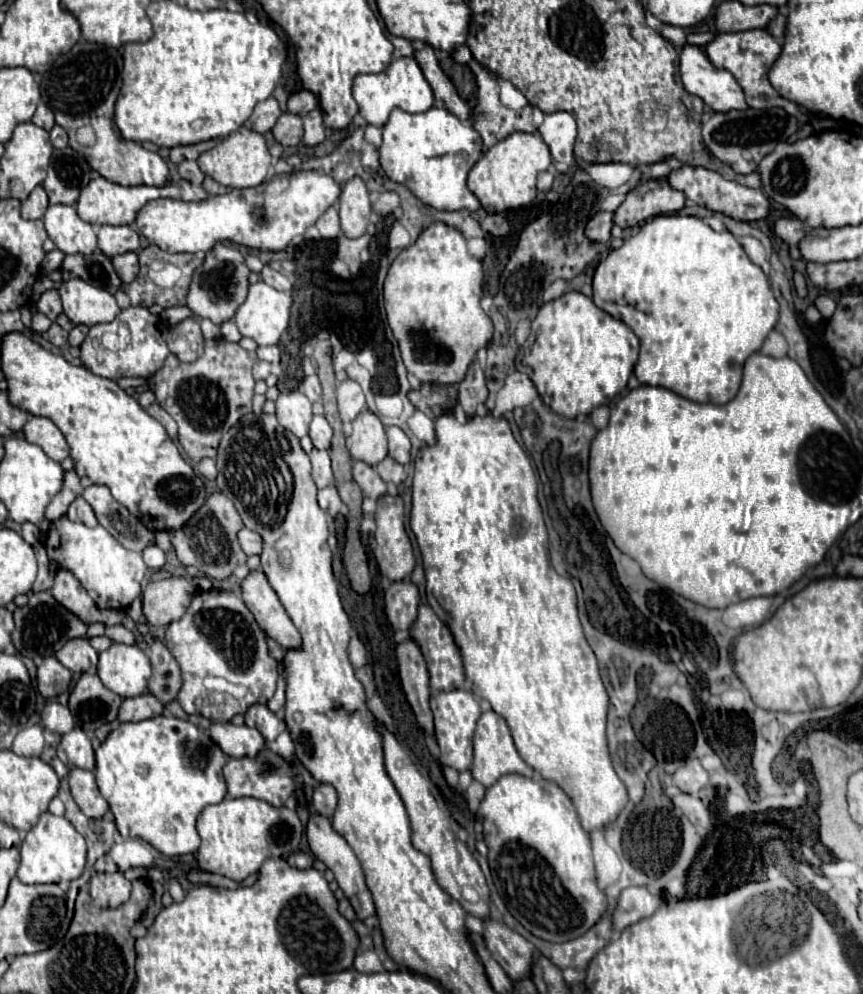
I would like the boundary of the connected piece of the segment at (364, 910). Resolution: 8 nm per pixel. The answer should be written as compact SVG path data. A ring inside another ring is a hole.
M310 815L310 821L306 825L306 837L308 837L308 843L310 843L310 849L312 853L324 861L324 865L334 873L340 889L344 891L346 899L350 901L350 905L354 907L356 911L356 919L358 921L364 921L368 919L370 915L376 913L374 909L374 899L372 899L372 893L368 891L366 883L364 883L364 873L362 873L362 867L360 867L360 861L356 857L356 853L352 851L352 847L344 841L342 835L338 835L334 829L332 829L332 821L326 819L326 817L320 817L320 815Z

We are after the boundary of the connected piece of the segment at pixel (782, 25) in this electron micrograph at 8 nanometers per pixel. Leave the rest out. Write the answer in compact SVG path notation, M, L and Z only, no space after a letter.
M778 13L778 15L770 21L768 31L770 31L770 35L772 35L778 43L782 43L782 39L784 39L784 29L786 29L786 15L784 15L784 13Z

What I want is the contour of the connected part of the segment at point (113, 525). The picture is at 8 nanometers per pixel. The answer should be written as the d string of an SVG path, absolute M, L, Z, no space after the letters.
M90 485L88 489L84 489L82 497L94 509L98 523L124 547L142 553L146 547L154 545L154 531L150 531L140 519L130 515L130 511L110 495L108 487Z

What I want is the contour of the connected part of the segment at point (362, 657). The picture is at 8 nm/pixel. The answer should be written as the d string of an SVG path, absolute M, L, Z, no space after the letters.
M356 633L352 635L352 641L348 645L348 657L350 657L350 663L354 669L360 669L366 665L366 649Z

